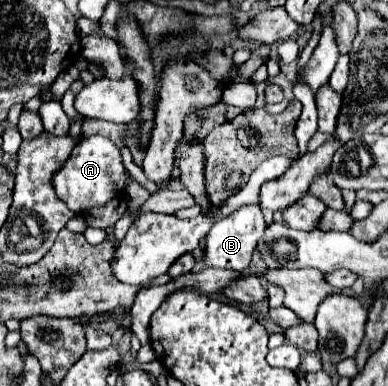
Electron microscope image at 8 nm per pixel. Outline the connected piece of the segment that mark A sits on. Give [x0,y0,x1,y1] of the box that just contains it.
[53,136,127,214]

